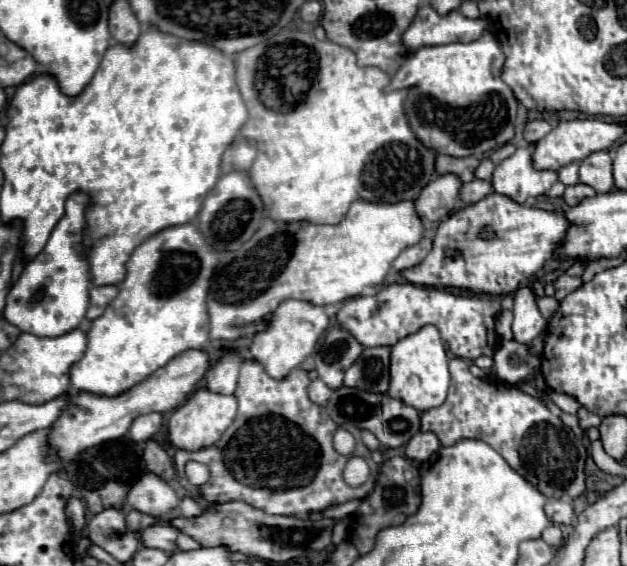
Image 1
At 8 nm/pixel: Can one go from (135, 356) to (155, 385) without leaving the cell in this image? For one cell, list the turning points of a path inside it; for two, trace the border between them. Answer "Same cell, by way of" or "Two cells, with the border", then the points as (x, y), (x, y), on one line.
Two cells, with the border (115, 397), (147, 379), (147, 377), (156, 373), (157, 369), (165, 367), (165, 365), (169, 364), (169, 361), (172, 361), (181, 353)

